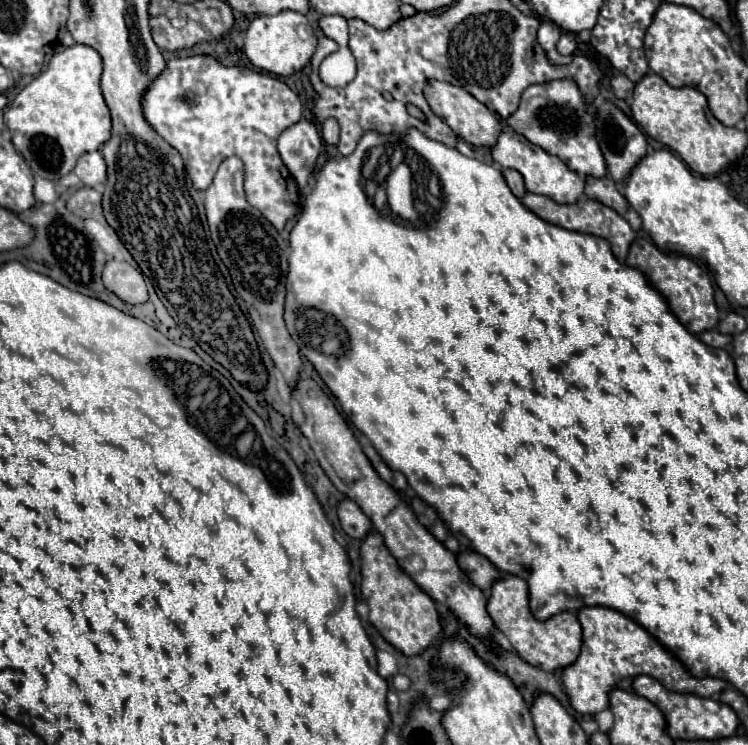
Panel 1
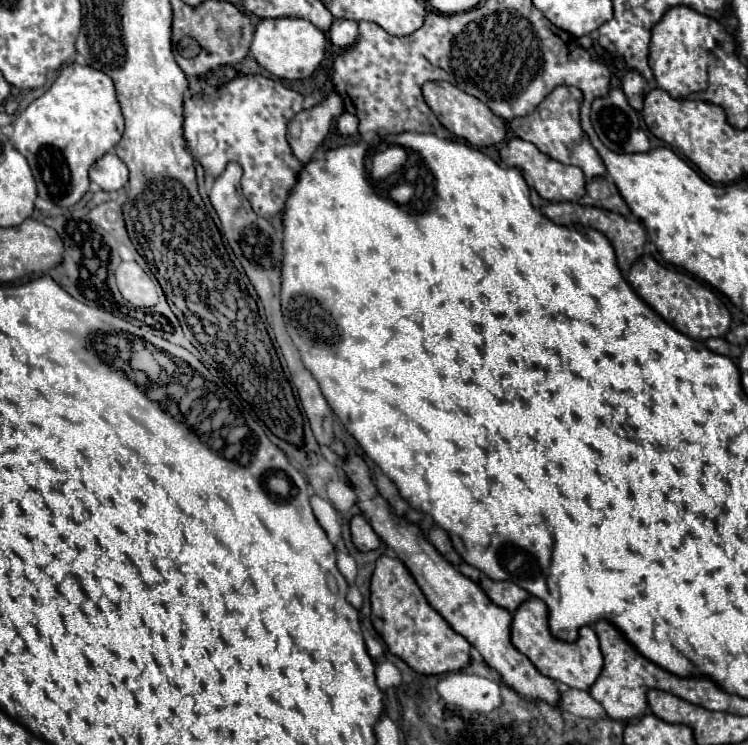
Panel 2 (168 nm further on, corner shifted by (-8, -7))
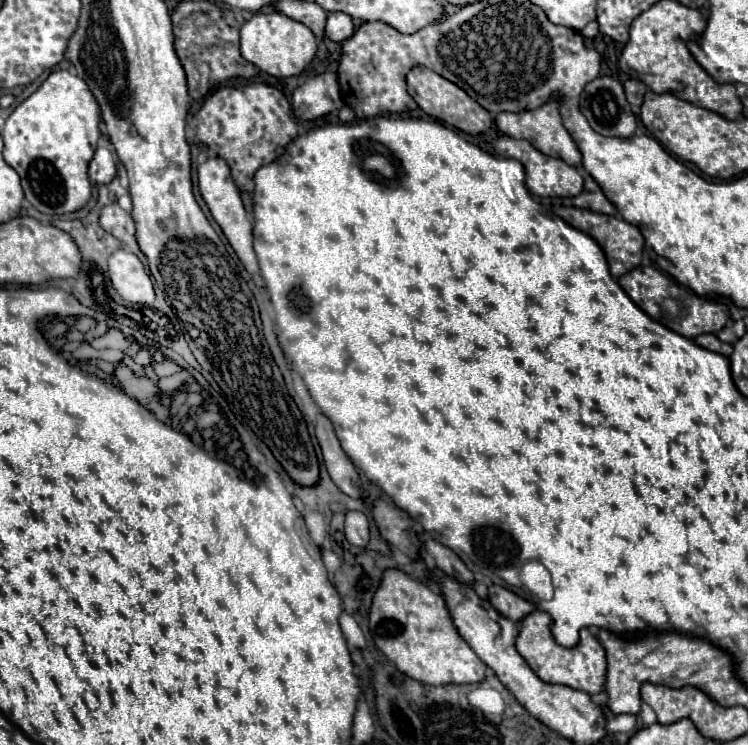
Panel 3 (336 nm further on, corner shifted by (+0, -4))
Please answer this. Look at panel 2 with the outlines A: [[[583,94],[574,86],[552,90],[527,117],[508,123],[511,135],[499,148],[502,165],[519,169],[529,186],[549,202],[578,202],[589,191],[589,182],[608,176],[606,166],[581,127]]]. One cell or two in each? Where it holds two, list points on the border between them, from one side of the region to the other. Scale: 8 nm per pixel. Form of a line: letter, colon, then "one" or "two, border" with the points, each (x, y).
A: two, border (511, 135), (528, 140), (543, 152), (564, 164), (575, 165), (588, 182)

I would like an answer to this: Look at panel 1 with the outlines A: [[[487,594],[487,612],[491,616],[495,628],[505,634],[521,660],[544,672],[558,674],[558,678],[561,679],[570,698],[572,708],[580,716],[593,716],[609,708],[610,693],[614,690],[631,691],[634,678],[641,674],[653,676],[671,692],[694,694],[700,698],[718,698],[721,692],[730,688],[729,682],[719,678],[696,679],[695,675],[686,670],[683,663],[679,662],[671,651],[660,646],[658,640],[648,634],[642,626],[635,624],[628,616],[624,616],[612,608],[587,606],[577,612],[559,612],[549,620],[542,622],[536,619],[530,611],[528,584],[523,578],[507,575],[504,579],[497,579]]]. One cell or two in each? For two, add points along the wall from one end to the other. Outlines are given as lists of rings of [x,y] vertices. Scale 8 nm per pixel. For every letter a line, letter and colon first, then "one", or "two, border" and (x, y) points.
A: two, border (576, 612), (582, 631), (581, 648), (577, 658), (557, 673)

